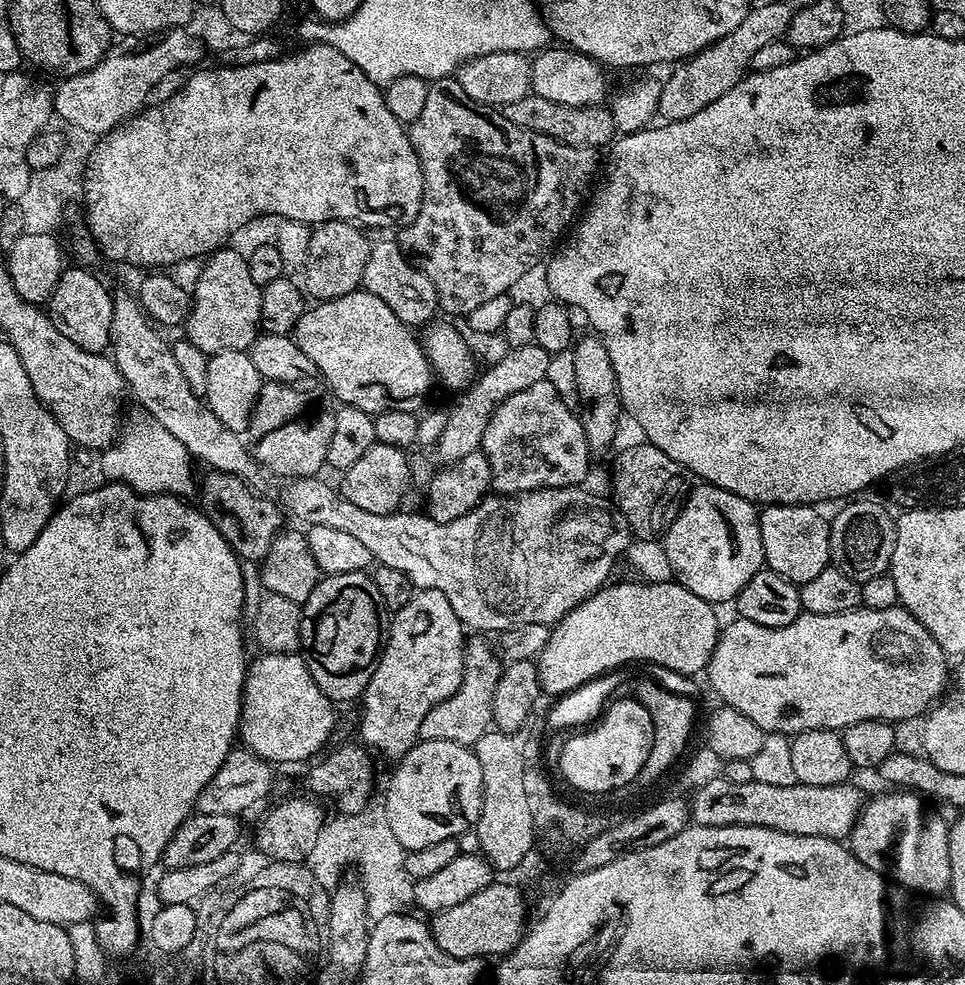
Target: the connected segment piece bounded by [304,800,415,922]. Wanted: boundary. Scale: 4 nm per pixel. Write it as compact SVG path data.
M372 800L364 811L358 815L345 815L342 821L336 822L329 819L319 831L318 839L314 842L314 847L310 850L310 854L304 863L314 878L317 879L319 886L327 893L332 893L338 886L338 879L336 880L336 861L350 862L358 864L360 870L359 885L364 892L367 899L368 917L371 921L381 920L389 917L390 914L405 911L406 906L411 907L415 899L415 887L409 876L406 874L405 858L407 856L407 849L398 842L398 838L394 837L394 832L390 829L389 819L386 818L385 808L383 803L378 800Z

